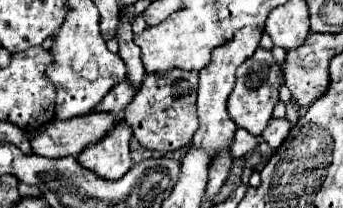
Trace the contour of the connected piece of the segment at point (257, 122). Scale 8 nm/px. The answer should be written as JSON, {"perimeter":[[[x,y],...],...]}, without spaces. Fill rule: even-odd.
{"perimeter":[[[256,49],[256,53],[246,59],[236,69],[236,85],[228,97],[228,113],[238,127],[244,127],[252,135],[260,135],[266,129],[268,119],[272,117],[272,109],[278,101],[278,87],[280,87],[280,69],[270,55],[270,51]]]}

